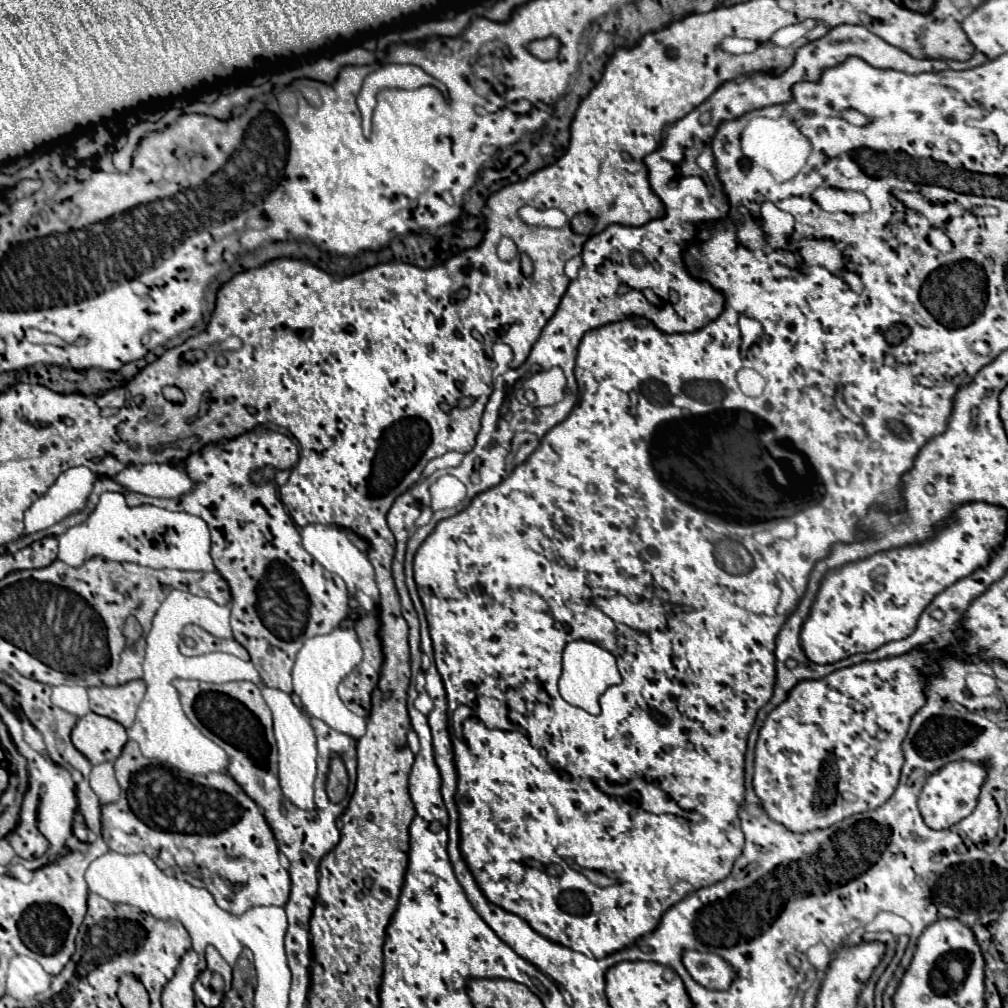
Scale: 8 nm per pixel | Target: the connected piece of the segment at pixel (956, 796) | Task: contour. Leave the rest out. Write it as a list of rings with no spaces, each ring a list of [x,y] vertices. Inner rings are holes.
[[[952,762],[952,764],[944,766],[938,774],[932,774],[926,780],[926,784],[920,792],[920,798],[918,798],[918,808],[920,808],[924,824],[932,830],[946,830],[946,828],[954,826],[956,822],[960,822],[962,818],[966,818],[976,806],[976,798],[980,794],[980,786],[982,786],[984,778],[986,778],[984,768],[976,766],[972,762]],[[934,782],[936,782],[936,790],[934,790]],[[930,792],[934,794],[934,798],[930,798]]]

